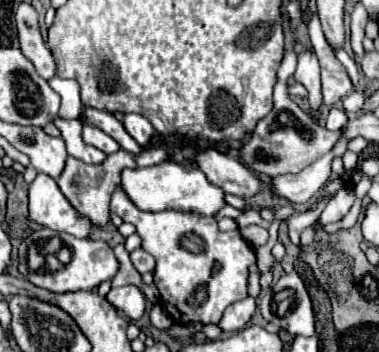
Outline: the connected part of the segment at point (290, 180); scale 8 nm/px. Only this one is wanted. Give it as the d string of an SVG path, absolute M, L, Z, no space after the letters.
M341 135L341 139L335 143L335 147L327 155L323 155L321 159L317 159L315 163L305 167L301 173L275 177L273 179L273 191L277 195L285 197L291 203L305 203L305 201L309 201L329 181L331 161L335 157L341 157L347 151L347 143L349 143L349 139L345 139L345 135Z

